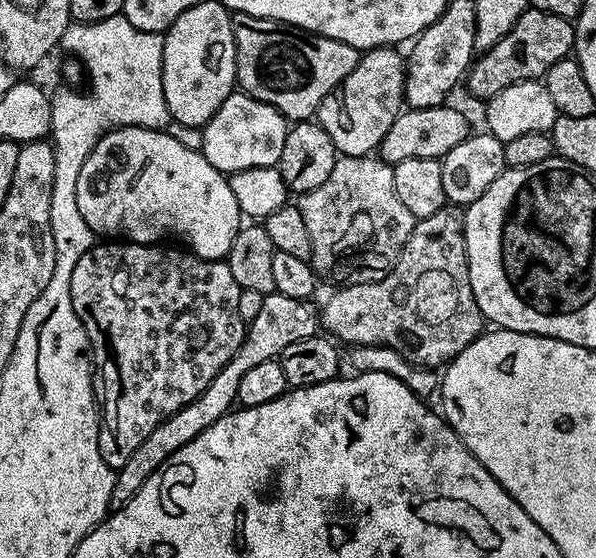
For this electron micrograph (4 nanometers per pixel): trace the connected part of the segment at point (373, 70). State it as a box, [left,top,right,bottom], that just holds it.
[315,47,405,157]

